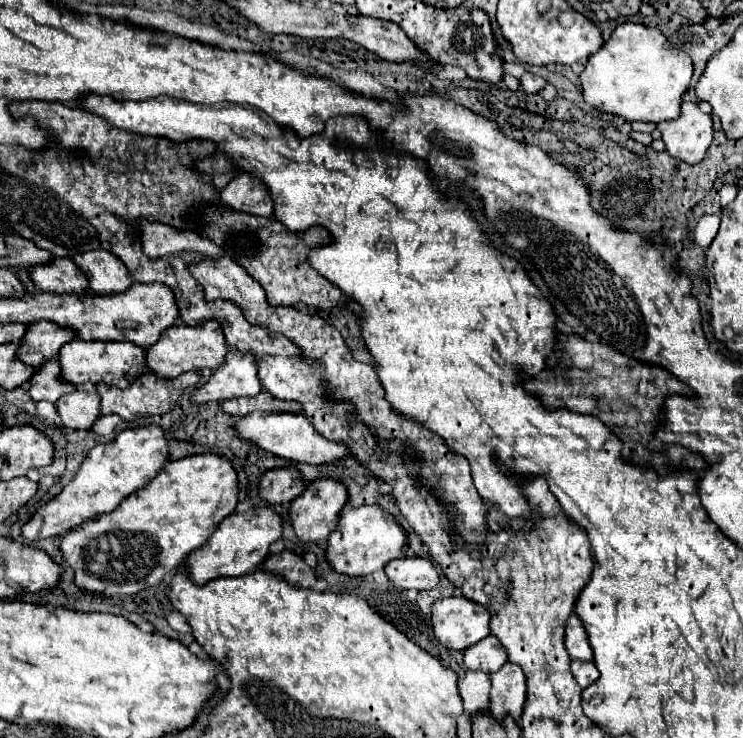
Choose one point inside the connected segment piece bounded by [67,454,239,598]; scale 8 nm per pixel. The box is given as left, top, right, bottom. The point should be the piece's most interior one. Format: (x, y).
(148, 536)

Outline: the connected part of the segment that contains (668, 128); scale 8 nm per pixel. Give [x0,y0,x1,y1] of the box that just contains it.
[659,102,713,162]

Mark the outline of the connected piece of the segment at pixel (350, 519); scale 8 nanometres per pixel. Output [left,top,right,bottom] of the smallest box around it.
[327,506,407,576]

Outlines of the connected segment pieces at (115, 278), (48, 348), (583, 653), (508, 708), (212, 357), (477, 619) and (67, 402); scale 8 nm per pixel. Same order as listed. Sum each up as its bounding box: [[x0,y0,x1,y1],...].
[[75,250,133,294],[19,320,73,368],[565,614,593,660],[489,662,527,720],[147,320,227,378],[433,596,489,650],[57,390,101,430]]

